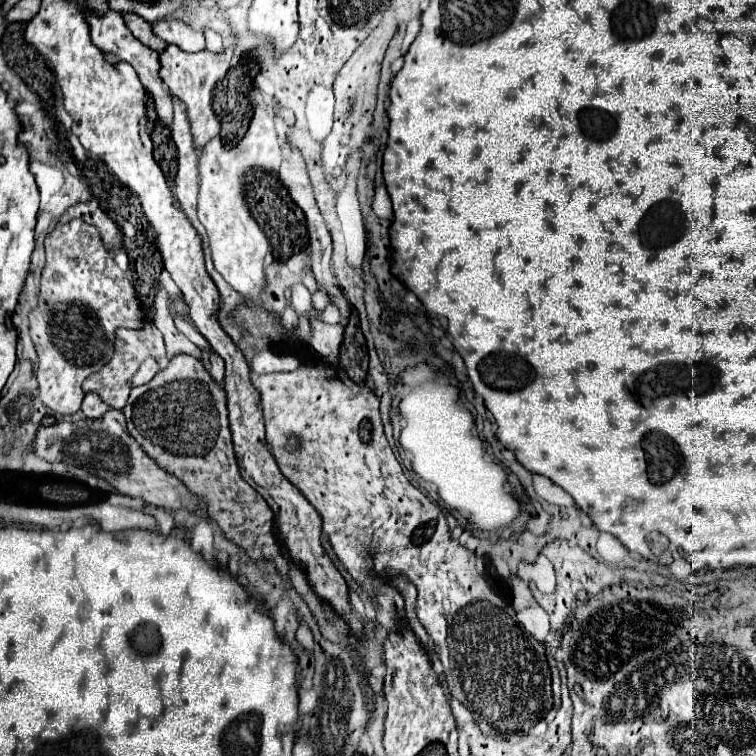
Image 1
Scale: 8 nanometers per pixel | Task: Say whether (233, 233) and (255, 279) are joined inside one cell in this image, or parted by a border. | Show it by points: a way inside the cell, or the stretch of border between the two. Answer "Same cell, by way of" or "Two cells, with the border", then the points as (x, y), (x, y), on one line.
Same cell, by way of (242, 256)

